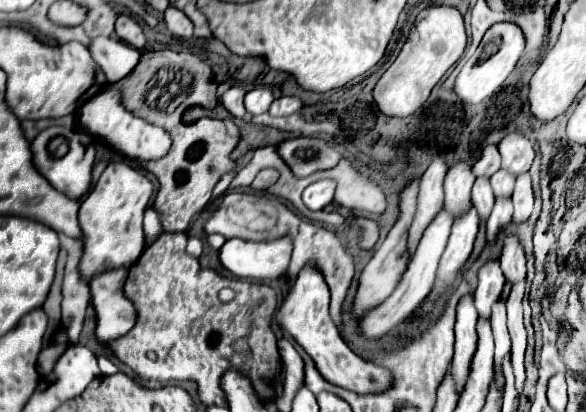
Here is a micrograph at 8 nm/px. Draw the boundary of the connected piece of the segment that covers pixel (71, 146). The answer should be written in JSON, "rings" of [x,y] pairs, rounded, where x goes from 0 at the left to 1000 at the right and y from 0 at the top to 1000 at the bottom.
{"rings":[[[84,308],[70,318],[56,347],[56,391],[67,420],[108,473],[135,488],[155,459],[155,415],[162,396],[162,342],[152,323],[135,323],[114,308]]]}

